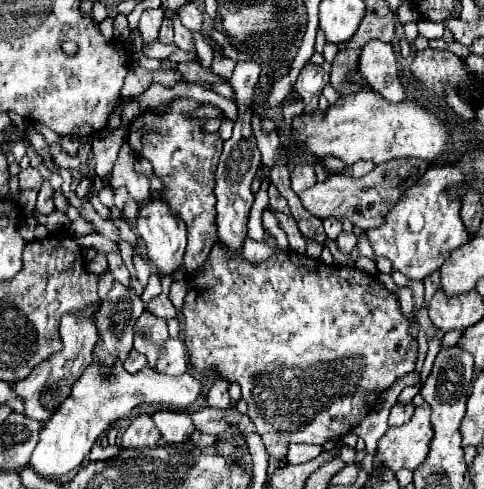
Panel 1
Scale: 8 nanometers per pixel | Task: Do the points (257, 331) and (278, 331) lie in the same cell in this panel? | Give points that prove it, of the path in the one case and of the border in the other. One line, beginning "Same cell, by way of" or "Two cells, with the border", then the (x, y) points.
Same cell, by way of (263, 324)

